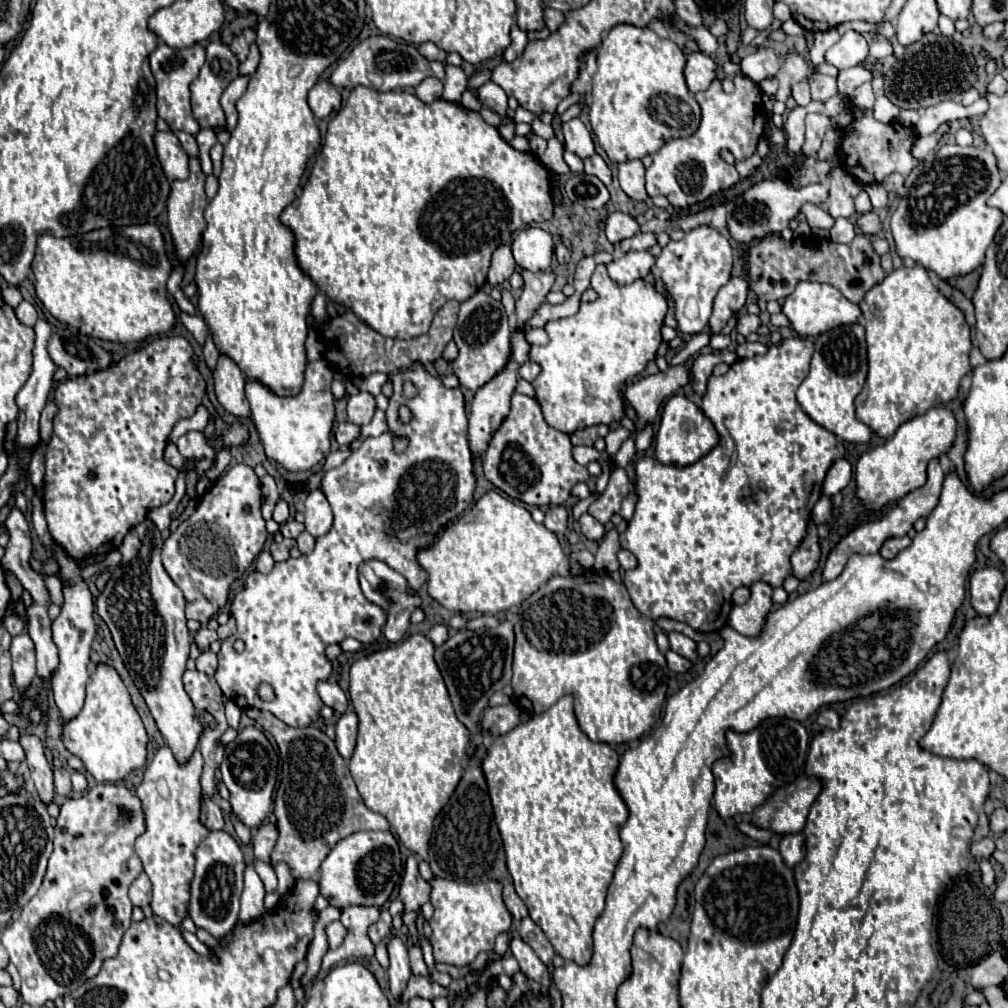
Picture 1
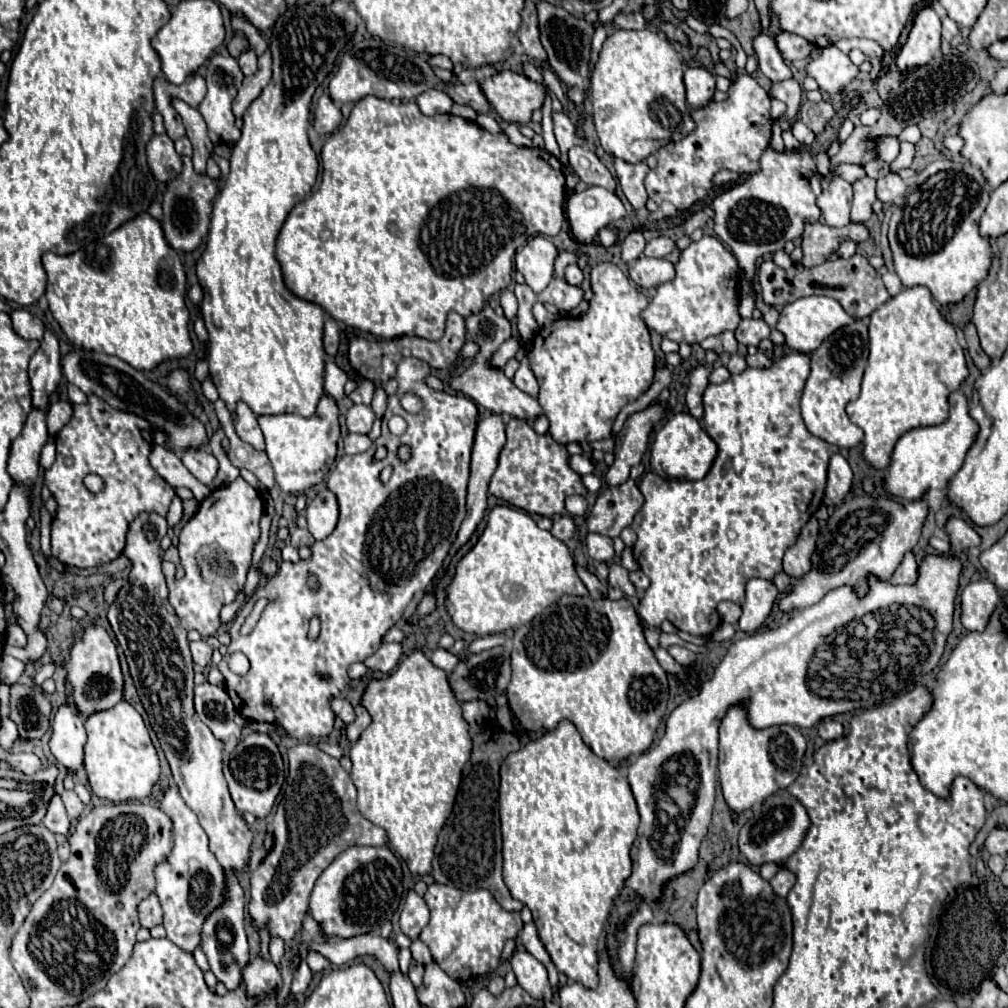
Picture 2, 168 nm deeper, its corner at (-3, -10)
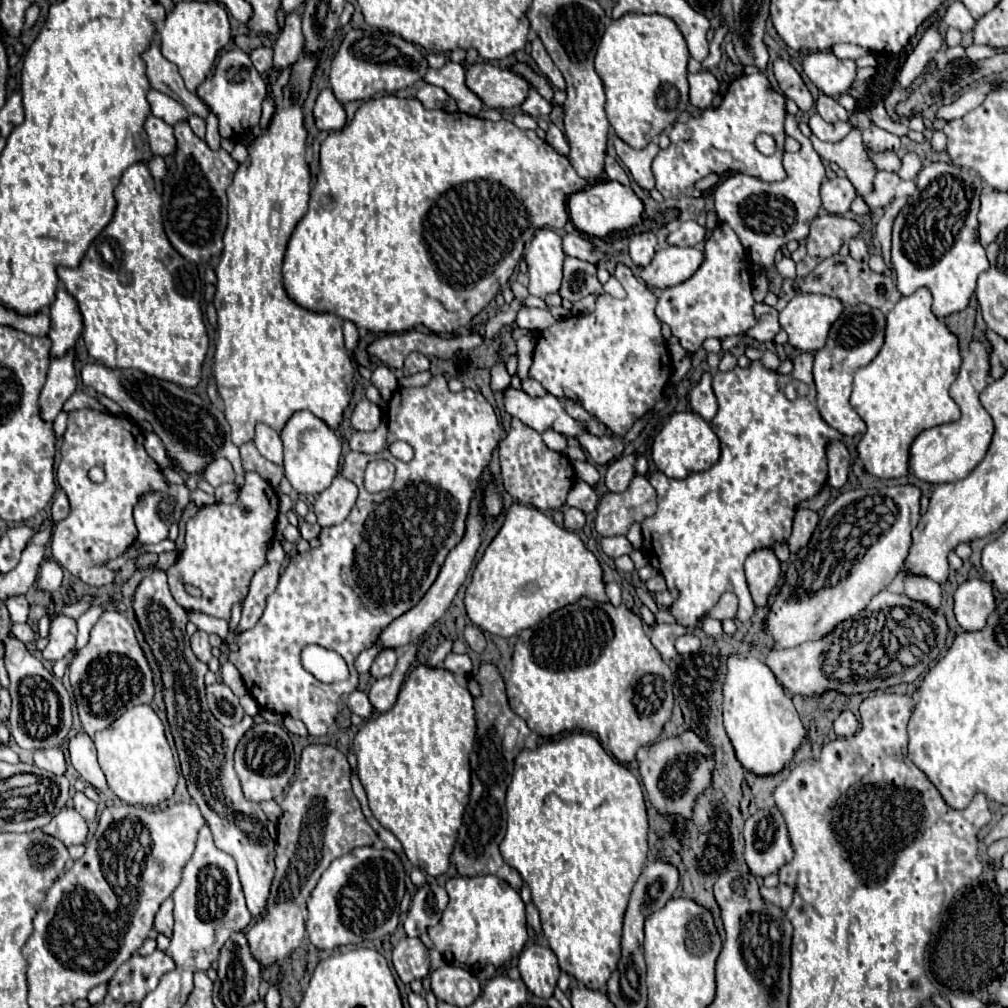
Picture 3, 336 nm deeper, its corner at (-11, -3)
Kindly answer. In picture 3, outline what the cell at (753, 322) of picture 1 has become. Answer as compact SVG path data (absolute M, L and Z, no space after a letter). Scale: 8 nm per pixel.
M755 304L755 326L747 332L747 336L759 340L759 342L773 342L775 334L781 330L777 316L779 312L767 304Z

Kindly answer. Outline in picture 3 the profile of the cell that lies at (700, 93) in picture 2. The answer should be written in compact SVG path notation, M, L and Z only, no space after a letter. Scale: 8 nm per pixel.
M701 70L695 74L689 74L689 86L691 86L691 104L699 110L705 110L711 106L711 100L715 98L719 90L717 78L709 70Z

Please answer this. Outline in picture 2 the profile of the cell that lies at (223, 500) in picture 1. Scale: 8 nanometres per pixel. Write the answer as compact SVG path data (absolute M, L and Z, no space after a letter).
M237 477L231 485L215 489L205 501L201 501L197 513L181 529L177 549L185 575L175 581L175 567L167 561L163 561L163 573L169 587L169 603L187 631L197 629L203 637L217 633L221 607L233 603L245 585L253 547L261 535L261 517L263 499L259 491L243 481L243 477Z

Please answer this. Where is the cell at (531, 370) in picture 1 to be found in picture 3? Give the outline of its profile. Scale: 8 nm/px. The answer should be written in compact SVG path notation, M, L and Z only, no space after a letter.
M525 378L523 380L523 390L529 392L529 396L545 396L547 394L545 388L537 380L533 380L533 378Z

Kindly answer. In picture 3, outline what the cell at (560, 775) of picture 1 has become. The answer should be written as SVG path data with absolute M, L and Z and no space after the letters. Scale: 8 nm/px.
M569 732L563 738L557 740L549 740L541 746L537 746L535 750L521 750L515 758L515 770L513 770L513 780L507 788L507 834L501 842L501 856L503 860L515 868L521 878L525 880L525 884L531 890L533 896L533 904L537 906L539 914L541 914L541 928L543 934L551 946L551 950L555 952L557 960L559 960L559 968L563 972L567 972L569 976L577 978L579 982L583 982L587 988L593 990L605 990L605 984L613 972L613 968L617 966L617 960L621 956L621 924L623 924L623 914L627 908L627 900L631 894L633 884L637 882L641 870L645 868L647 862L647 808L645 808L645 796L643 796L643 788L639 784L639 780L623 766L619 764L615 758L611 758L599 744L599 740L587 732Z

